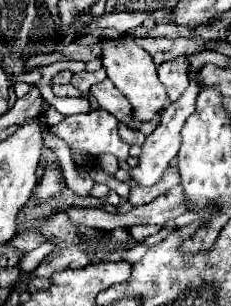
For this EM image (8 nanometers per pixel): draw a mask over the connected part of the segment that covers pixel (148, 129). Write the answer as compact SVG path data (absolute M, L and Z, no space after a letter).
M103 81L99 85L93 85L91 95L97 99L101 109L107 109L119 123L127 125L133 131L141 131L143 135L151 135L157 129L157 125L161 125L163 109L151 121L135 121L131 103L127 103L127 97L123 97L123 93L119 93L119 89L115 89L115 85L111 85L111 81Z

